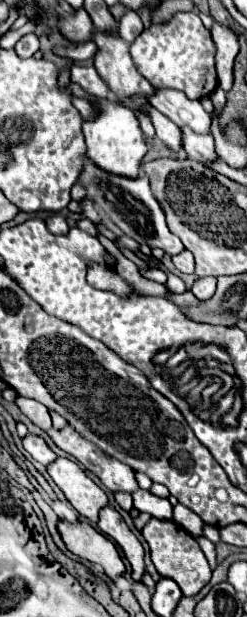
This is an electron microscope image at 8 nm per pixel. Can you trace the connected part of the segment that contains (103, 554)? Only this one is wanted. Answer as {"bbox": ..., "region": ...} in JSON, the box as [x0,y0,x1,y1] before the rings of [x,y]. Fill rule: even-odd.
{"bbox":[59,521,125,581],"region":[[[59,521],[59,533],[73,555],[101,565],[109,579],[117,581],[123,575],[125,565],[115,545],[109,539],[105,539],[99,531],[95,531],[91,525],[87,523],[71,525]]]}

